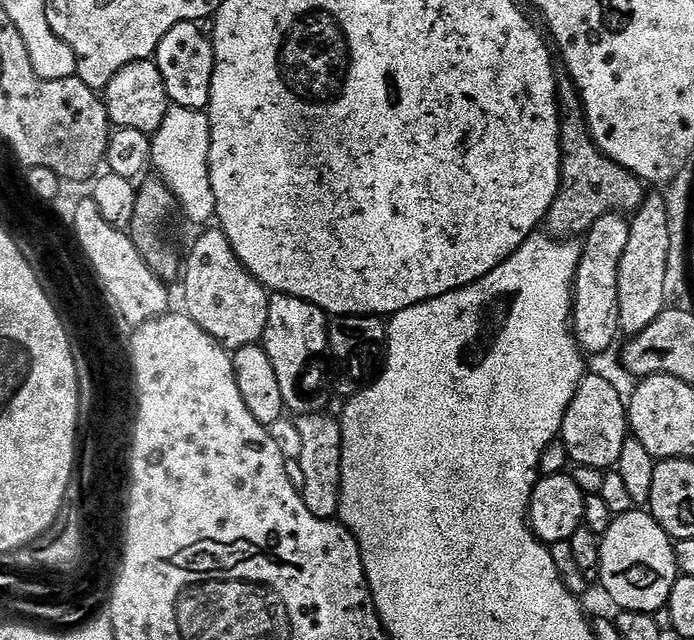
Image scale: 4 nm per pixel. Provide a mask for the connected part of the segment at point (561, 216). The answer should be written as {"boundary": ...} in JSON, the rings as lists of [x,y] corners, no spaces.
{"boundary":[[[562,62],[555,65],[555,70],[556,105],[560,107],[560,185],[558,186],[558,194],[548,211],[546,228],[553,237],[576,238],[587,233],[588,228],[594,226],[594,222],[598,222],[598,218],[602,218],[606,214],[611,212],[631,214],[635,212],[644,200],[646,188],[639,176],[626,170],[618,162],[614,162],[592,141],[592,134],[588,130],[588,120],[584,117],[584,103],[572,80],[570,70]]]}

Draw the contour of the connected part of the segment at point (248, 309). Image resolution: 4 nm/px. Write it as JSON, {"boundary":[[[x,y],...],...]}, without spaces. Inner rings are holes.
{"boundary":[[[212,226],[212,228],[206,229],[193,242],[188,256],[186,252],[186,259],[182,264],[183,280],[183,311],[191,320],[198,322],[198,326],[202,326],[202,330],[206,330],[206,334],[210,334],[210,338],[217,340],[223,348],[235,350],[242,346],[260,344],[263,341],[268,321],[270,293],[264,285],[252,277],[250,270],[246,270],[246,266],[238,258],[238,254],[234,254],[234,246],[230,246],[230,238],[226,238],[226,234],[220,231],[219,227]]]}

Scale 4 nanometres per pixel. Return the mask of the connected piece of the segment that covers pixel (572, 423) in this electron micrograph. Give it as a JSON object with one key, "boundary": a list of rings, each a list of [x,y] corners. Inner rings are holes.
{"boundary":[[[585,375],[566,410],[566,418],[560,427],[559,439],[564,443],[569,461],[576,466],[615,469],[622,454],[622,446],[629,438],[625,397],[620,397],[619,390],[606,377]]]}

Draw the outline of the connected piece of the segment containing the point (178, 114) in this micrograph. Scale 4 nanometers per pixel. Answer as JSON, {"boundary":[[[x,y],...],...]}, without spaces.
{"boundary":[[[169,107],[166,118],[160,129],[151,137],[151,167],[156,167],[155,175],[163,180],[164,185],[176,196],[176,203],[188,216],[196,216],[199,212],[215,209],[214,190],[210,186],[210,122],[207,111],[199,112],[189,108]]]}

